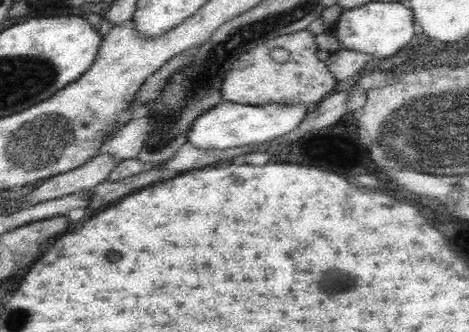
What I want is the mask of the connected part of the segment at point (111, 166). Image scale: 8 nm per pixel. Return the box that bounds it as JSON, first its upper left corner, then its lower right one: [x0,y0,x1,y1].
[23,152,119,208]

